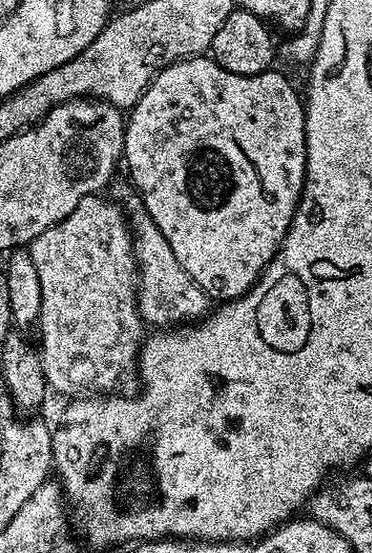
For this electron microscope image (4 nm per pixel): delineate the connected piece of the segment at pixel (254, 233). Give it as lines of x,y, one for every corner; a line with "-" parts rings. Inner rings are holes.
211,55
192,56
188,60
179,60
170,66
166,66
159,74
152,79
150,86
142,94
142,98
138,98
138,102
127,113
126,123
124,125
124,155
123,163
128,163
128,172
132,175
131,183
134,185
135,191
140,193
140,201
144,203
144,208
150,214
150,218
154,218
154,222
158,226
158,230
162,230
162,234
166,237
166,242
170,242
170,250
174,250
174,258
178,258
178,262
182,262
182,270
186,270
186,274
190,274
190,278
194,278
194,282
198,282
198,286
202,286
202,290
208,293
209,297
216,302
227,302
236,300
239,296
245,296
260,279
264,268
276,256
277,250
280,249
280,243
286,238
290,222
296,213
296,207
300,201
300,195
304,189
304,175
306,174
306,122
304,121
304,100
296,93
296,88
277,70
269,70
258,74
257,76
247,76
246,74
230,74
230,70
226,70
212,59

